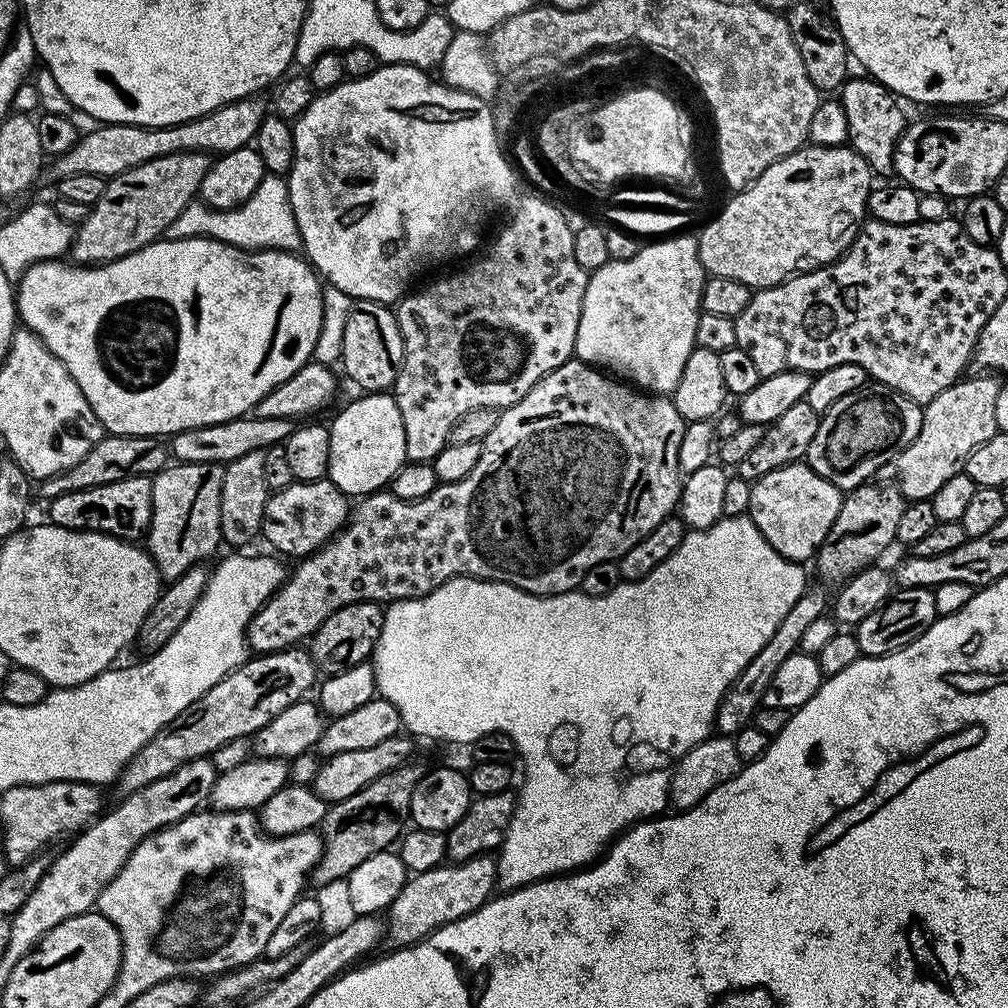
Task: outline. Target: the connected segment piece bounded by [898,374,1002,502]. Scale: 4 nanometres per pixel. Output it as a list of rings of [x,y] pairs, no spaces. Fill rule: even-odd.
[[[976,374],[961,378],[951,384],[938,398],[923,405],[922,426],[910,442],[900,452],[900,481],[898,487],[904,494],[905,501],[931,500],[932,495],[954,474],[964,471],[966,458],[982,446],[998,429],[994,418],[994,405],[998,403],[998,390],[1002,380],[996,374]]]

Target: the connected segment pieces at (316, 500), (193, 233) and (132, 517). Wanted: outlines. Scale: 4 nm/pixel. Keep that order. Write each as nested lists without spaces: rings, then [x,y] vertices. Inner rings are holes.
[[[327,478],[315,480],[314,482],[302,482],[298,480],[290,486],[286,486],[280,492],[274,492],[269,495],[266,502],[266,510],[264,511],[262,536],[263,539],[268,539],[270,547],[277,548],[277,550],[272,550],[279,553],[281,557],[296,556],[295,558],[303,558],[309,556],[312,552],[317,552],[322,545],[327,544],[332,537],[339,534],[349,519],[349,497],[345,496],[342,490],[338,490],[338,486],[334,486],[331,480]]]
[[[265,174],[258,190],[242,202],[242,206],[230,210],[212,208],[203,200],[193,199],[191,204],[166,226],[163,239],[210,238],[226,242],[230,246],[244,248],[247,252],[261,252],[263,248],[273,248],[279,252],[296,252],[301,247],[298,222],[294,218],[294,206],[290,206],[288,181],[280,174]]]
[[[135,476],[122,482],[110,482],[106,486],[94,486],[90,490],[58,494],[58,498],[47,501],[46,508],[47,519],[60,528],[101,532],[107,536],[117,536],[119,540],[136,542],[147,533],[152,521],[152,477]]]

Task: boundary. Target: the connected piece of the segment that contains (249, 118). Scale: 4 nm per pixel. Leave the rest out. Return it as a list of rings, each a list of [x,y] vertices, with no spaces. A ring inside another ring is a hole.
[[[260,98],[235,100],[213,112],[201,114],[198,118],[187,120],[181,124],[171,124],[165,128],[143,128],[137,124],[100,124],[93,132],[85,131],[75,146],[66,150],[66,154],[55,157],[52,168],[53,177],[59,178],[70,174],[98,174],[111,178],[130,170],[134,166],[142,166],[142,162],[150,162],[154,158],[162,158],[166,154],[179,152],[202,152],[205,154],[223,154],[239,148],[249,147],[256,137],[261,135],[264,124],[264,104]]]

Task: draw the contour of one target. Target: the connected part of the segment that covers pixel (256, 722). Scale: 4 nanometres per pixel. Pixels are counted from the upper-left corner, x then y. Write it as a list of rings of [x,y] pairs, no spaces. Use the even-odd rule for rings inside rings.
[[[303,647],[287,648],[285,652],[269,652],[256,654],[245,660],[242,666],[238,666],[218,686],[206,690],[198,702],[186,706],[174,722],[170,722],[120,772],[118,785],[121,793],[127,794],[142,790],[150,782],[158,778],[166,778],[166,774],[174,774],[178,766],[182,766],[191,760],[197,760],[203,756],[211,757],[218,746],[226,742],[234,742],[234,738],[249,738],[256,735],[270,718],[282,714],[286,706],[305,699],[308,692],[313,691],[318,680],[318,669],[312,660],[311,651]]]

